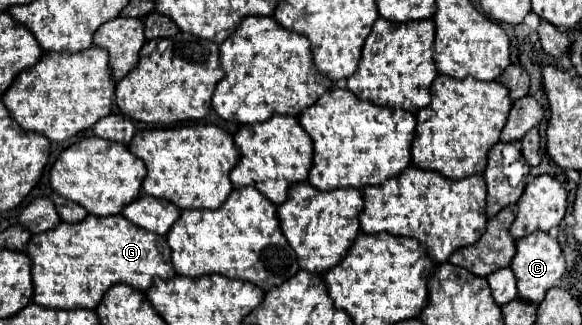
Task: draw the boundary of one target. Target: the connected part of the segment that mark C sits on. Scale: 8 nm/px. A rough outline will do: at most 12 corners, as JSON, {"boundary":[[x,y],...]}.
{"boundary":[[546,232],[516,240],[510,268],[520,298],[542,302],[566,272]]}

